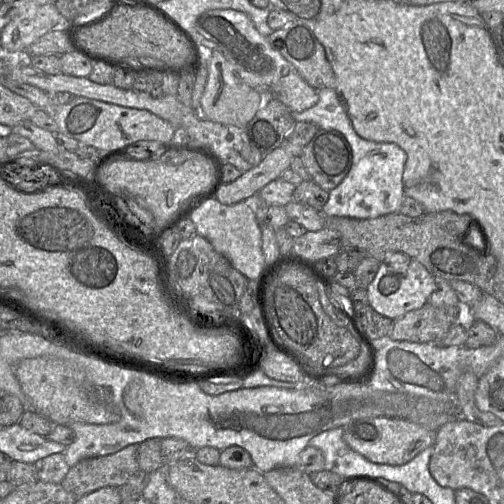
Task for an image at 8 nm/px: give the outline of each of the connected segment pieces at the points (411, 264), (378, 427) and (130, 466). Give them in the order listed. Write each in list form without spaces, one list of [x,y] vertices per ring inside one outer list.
[[[387,252],[366,293],[368,304],[376,312],[395,321],[407,312],[423,307],[435,288],[435,277],[420,262],[401,252]]]
[[[364,418],[342,427],[345,443],[366,459],[377,464],[399,466],[434,445],[436,432],[413,422],[398,418]]]
[[[130,444],[114,454],[79,461],[61,482],[63,488],[78,499],[103,487],[121,487],[139,471],[138,445]]]

